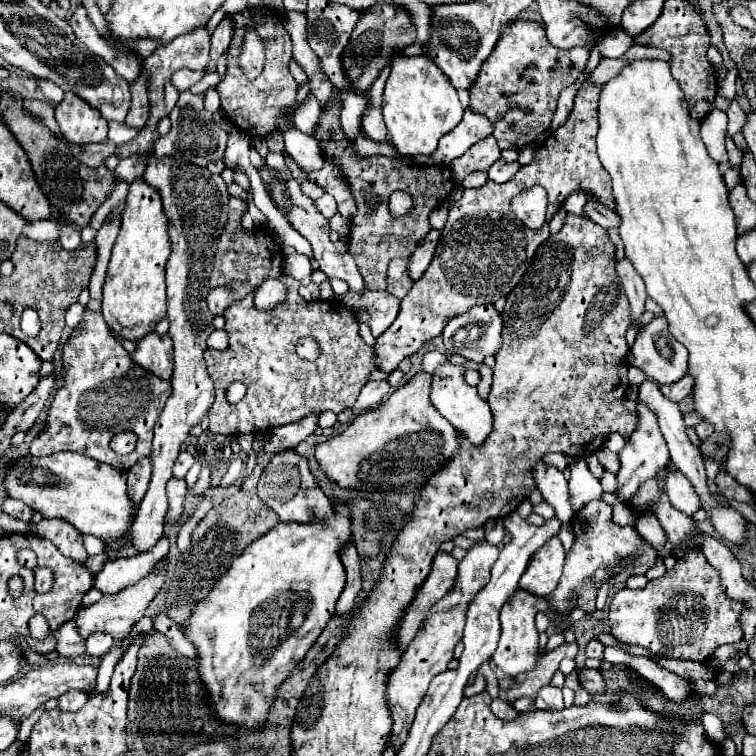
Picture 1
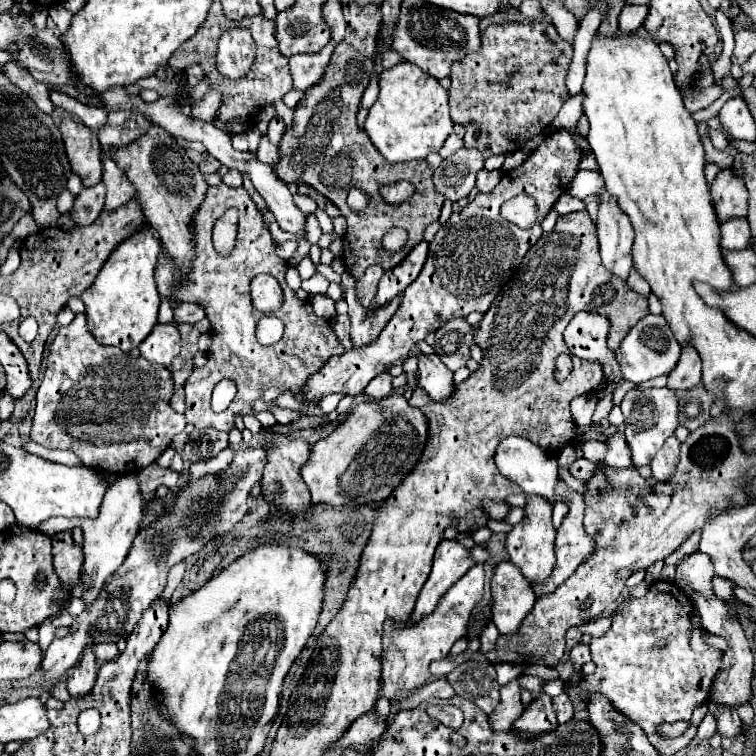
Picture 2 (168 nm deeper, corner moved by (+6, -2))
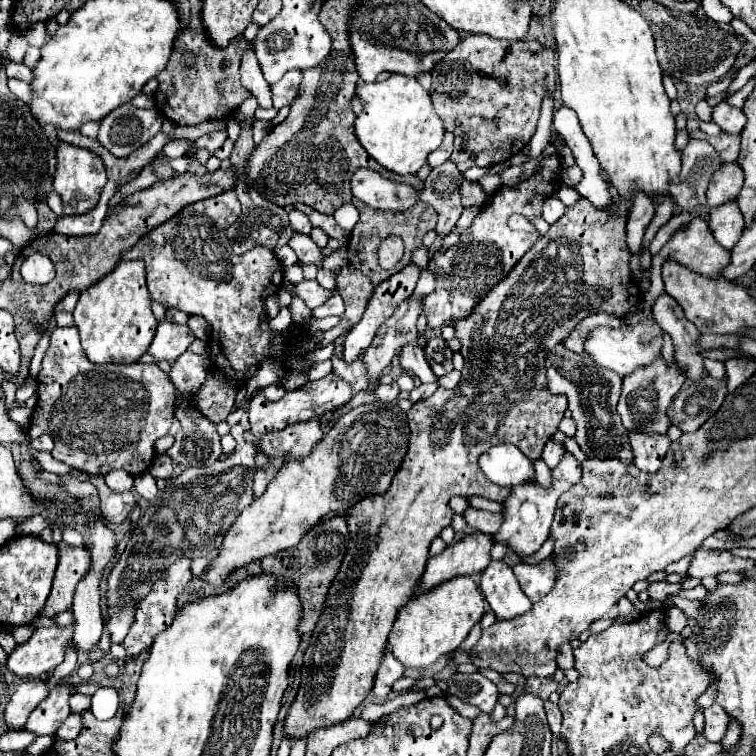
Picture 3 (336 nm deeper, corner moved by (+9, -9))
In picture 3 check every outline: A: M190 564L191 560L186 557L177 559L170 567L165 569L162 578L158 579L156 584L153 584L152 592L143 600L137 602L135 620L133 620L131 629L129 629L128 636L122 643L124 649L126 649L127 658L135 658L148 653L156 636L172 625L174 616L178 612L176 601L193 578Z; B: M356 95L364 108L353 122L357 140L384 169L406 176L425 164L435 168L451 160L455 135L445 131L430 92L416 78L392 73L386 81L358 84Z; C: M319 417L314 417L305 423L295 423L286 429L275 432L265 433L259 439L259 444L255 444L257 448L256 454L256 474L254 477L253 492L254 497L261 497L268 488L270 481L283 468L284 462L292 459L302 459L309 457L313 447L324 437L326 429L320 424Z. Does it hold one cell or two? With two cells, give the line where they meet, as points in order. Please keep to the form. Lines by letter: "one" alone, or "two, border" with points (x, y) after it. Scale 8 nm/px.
A: one
B: two, border (446, 132), (441, 143), (427, 157), (427, 163)
C: two, border (257, 450), (259, 449), (269, 457), (281, 457), (285, 461)

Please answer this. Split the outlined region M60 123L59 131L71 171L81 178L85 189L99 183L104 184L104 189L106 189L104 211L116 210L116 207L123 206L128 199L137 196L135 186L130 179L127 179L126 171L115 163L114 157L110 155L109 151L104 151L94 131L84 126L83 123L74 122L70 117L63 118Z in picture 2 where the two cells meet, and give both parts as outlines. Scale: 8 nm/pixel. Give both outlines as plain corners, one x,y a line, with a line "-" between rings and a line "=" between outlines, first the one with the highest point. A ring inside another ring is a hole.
70,117
63,118
60,123
59,131
71,171
81,178
85,189
98,185
102,180
104,149
95,132
=
109,151
102,153
103,173
101,183
106,189
104,211
116,210
123,206
128,199
136,197
136,190
130,179
127,179
126,171
115,163
114,157

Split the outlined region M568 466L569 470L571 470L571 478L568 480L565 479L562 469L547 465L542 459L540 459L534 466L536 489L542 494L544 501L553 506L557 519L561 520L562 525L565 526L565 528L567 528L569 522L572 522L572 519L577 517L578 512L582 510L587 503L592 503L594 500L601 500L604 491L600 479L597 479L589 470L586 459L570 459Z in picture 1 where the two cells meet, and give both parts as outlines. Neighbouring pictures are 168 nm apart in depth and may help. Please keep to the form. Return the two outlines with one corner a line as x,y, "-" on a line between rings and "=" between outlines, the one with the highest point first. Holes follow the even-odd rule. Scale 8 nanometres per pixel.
570,459
568,466
569,470
571,470
571,478
568,479
570,517
574,519
587,503
601,500
604,488
600,479
597,479
589,470
586,459
=
542,459
534,466
537,491
542,494
545,502
553,506
557,519
567,528
567,524
572,522
572,517
570,517
568,480
563,474
562,469
547,465

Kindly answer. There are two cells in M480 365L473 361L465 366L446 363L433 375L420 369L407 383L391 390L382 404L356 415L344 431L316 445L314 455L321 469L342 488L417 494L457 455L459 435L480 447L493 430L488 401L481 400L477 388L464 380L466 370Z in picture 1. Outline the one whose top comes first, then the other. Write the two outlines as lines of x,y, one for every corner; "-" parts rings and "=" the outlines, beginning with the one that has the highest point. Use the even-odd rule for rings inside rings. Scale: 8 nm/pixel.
469,361
465,366
457,366
451,363
442,364
434,370
430,399
436,410
444,416
449,423
458,431
458,435
473,444
473,447
480,447
488,440
493,430
493,413
491,413
488,401
479,398
477,388
469,386
464,380
466,370
480,368
480,363
=
420,369
407,383
391,390
382,404
356,415
344,431
317,444
314,455
327,477
342,488
354,488
369,493
391,495
420,492
433,475
437,475
439,470
457,455
460,447
457,444
458,431
431,403
432,381
432,374
422,372

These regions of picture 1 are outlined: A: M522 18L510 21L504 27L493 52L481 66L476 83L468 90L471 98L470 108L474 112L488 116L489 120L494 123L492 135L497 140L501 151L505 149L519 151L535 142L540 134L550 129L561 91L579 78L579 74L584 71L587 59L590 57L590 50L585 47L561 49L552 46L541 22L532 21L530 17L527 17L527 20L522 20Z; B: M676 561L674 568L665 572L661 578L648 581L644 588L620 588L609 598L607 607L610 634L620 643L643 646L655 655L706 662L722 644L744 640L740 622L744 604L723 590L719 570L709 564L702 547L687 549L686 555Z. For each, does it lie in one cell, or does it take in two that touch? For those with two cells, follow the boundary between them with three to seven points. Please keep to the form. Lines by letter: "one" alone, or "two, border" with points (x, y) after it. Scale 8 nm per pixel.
A: one
B: one

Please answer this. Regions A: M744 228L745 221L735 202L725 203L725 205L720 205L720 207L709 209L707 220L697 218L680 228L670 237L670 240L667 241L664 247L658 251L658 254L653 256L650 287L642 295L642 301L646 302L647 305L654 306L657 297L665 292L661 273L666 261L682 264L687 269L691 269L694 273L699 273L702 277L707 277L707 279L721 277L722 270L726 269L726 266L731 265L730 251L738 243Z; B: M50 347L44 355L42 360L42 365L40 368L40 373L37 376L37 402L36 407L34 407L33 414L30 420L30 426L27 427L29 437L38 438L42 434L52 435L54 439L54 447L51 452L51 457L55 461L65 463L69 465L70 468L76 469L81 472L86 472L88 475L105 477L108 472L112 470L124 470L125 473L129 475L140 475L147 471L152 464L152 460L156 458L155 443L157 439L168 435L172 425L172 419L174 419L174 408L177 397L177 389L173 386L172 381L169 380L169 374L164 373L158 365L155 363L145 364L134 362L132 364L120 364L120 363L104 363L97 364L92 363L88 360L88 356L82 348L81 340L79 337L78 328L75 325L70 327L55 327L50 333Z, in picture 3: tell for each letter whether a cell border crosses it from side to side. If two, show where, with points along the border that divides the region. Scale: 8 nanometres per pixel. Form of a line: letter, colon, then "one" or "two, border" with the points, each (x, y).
A: two, border (707, 220), (711, 235), (729, 251)
B: one

